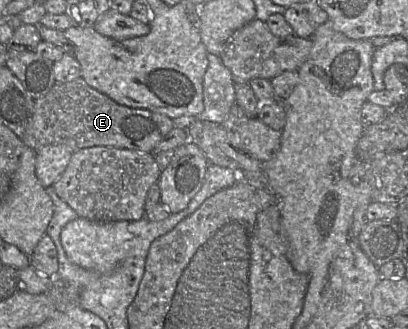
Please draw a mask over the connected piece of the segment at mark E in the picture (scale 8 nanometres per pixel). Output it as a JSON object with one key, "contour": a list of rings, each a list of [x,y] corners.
{"contour":[[[79,77],[70,82],[56,82],[46,94],[35,100],[22,142],[35,151],[46,145],[64,145],[73,151],[108,146],[152,153],[173,127],[174,121],[170,117],[147,109],[120,105]]]}

